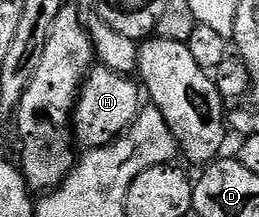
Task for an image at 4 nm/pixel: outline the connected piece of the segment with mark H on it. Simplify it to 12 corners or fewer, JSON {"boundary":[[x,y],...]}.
{"boundary":[[101,65],[72,116],[79,148],[107,147],[144,106],[129,75]]}

